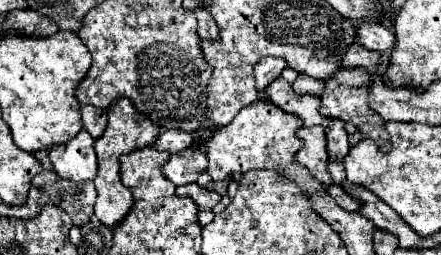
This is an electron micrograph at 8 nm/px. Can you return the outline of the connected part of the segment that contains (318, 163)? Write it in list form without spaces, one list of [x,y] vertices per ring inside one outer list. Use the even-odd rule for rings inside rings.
[[[302,127],[296,133],[306,145],[296,155],[296,161],[310,169],[314,179],[324,185],[332,185],[332,177],[328,173],[328,151],[326,151],[326,133],[322,127]]]

